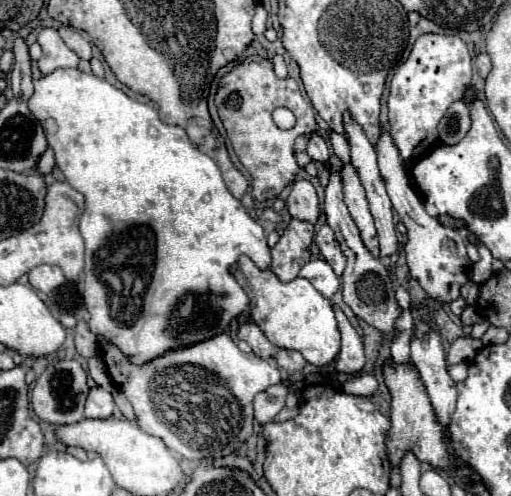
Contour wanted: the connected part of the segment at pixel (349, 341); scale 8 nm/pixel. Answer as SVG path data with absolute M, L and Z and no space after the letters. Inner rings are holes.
M334 306L334 312L338 316L338 326L340 326L340 332L342 332L342 350L336 358L336 370L354 376L354 374L362 372L362 368L364 368L362 340L338 306Z

